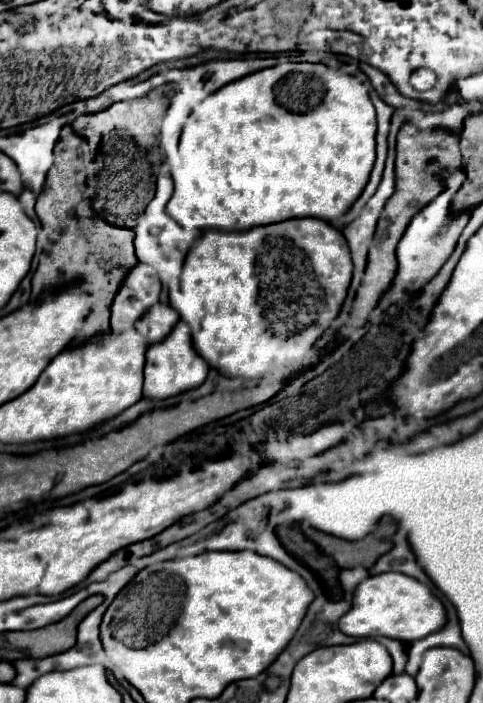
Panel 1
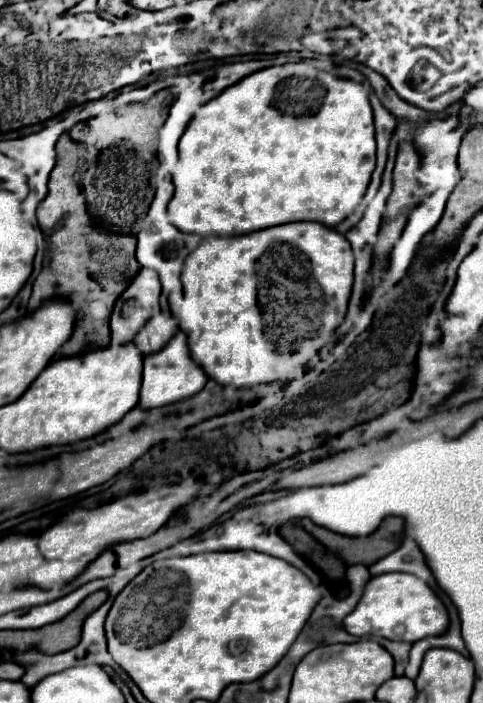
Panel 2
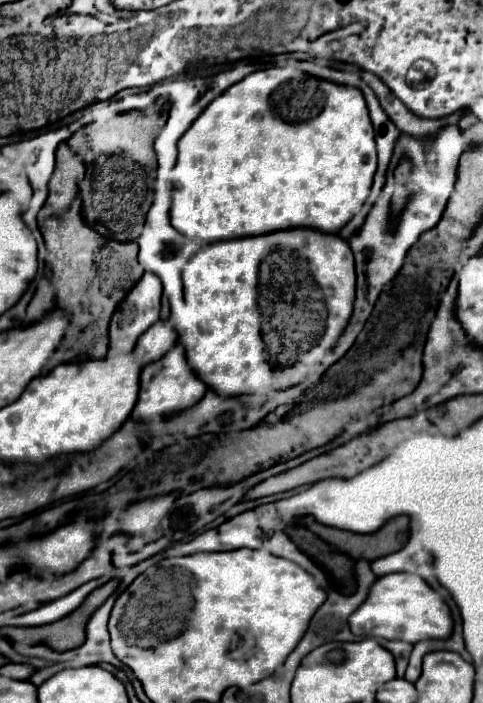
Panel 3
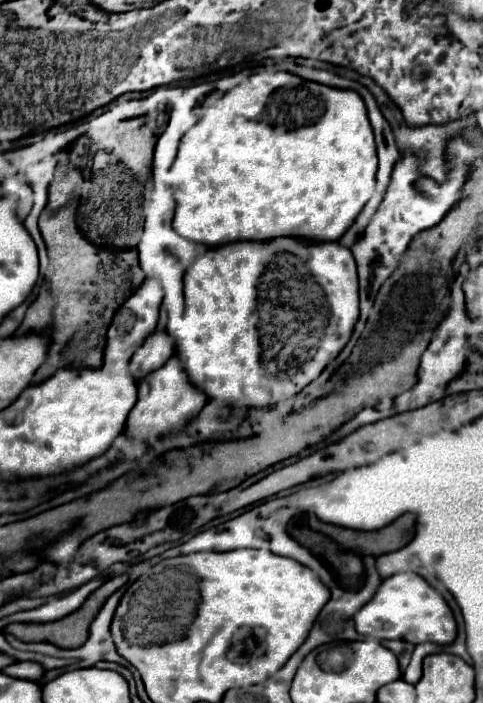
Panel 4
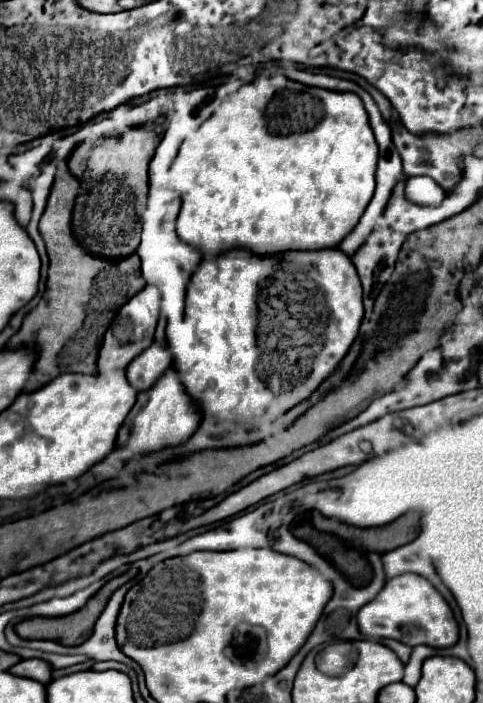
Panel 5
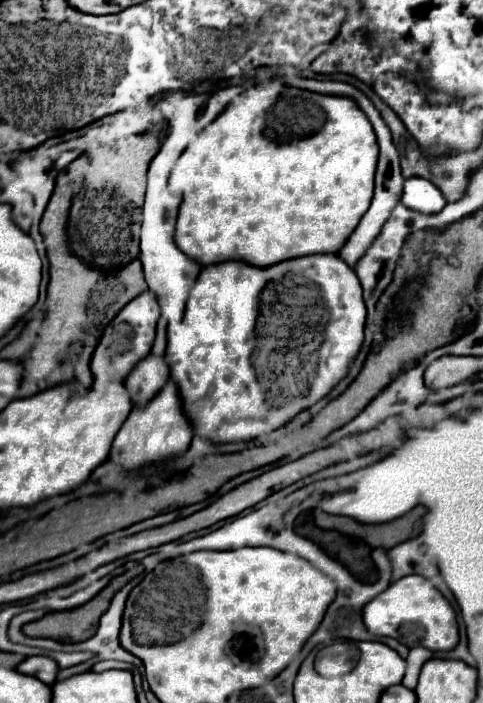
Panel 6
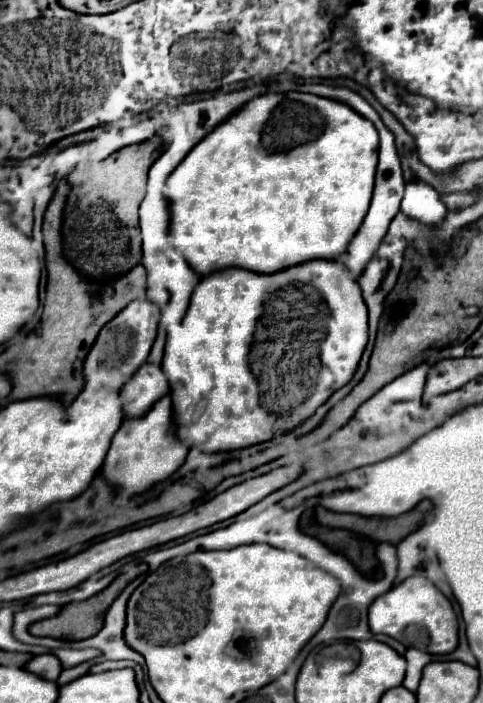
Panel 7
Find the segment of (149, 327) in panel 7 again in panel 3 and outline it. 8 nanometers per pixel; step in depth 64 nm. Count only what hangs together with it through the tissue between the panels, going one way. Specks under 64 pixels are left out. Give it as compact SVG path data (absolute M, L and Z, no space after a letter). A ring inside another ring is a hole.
M144 274L116 308L110 322L110 354L130 352L144 330L148 330L160 312L160 280L156 274Z

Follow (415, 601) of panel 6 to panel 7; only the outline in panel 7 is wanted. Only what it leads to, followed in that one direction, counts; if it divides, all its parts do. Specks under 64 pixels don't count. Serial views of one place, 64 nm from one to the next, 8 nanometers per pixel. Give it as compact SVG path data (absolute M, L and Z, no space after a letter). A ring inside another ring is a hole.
M410 576L378 596L368 608L368 624L372 634L386 634L406 648L418 648L428 654L450 654L458 646L456 612L450 600L426 576Z

